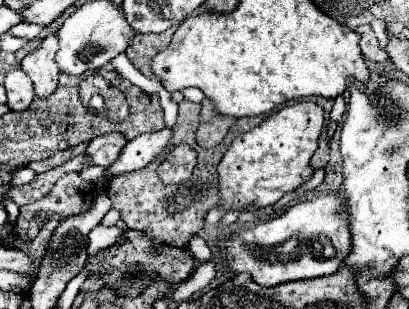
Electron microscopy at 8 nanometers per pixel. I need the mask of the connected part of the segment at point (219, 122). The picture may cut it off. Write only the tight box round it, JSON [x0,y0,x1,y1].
[195,98,235,148]

